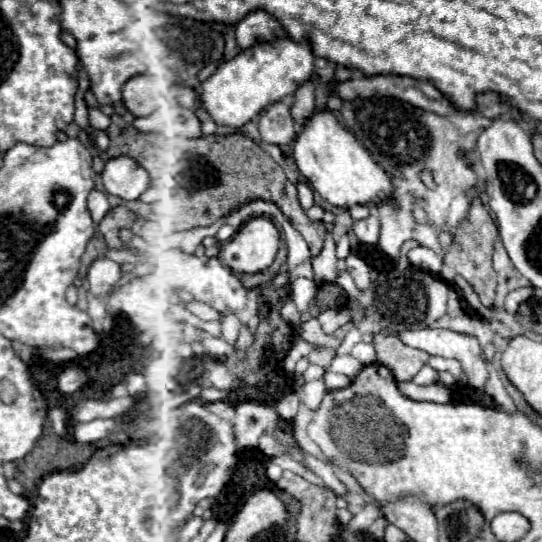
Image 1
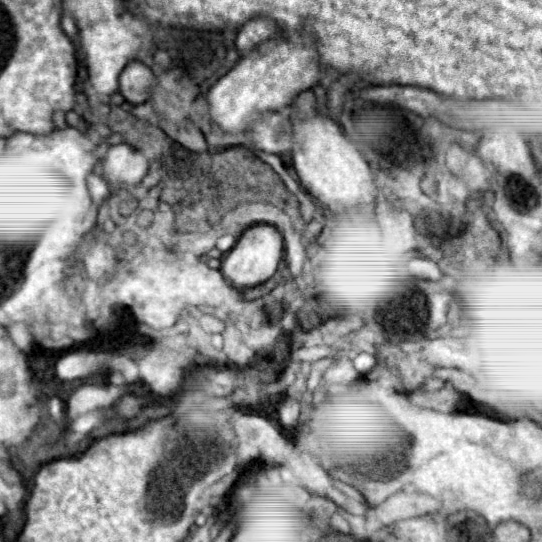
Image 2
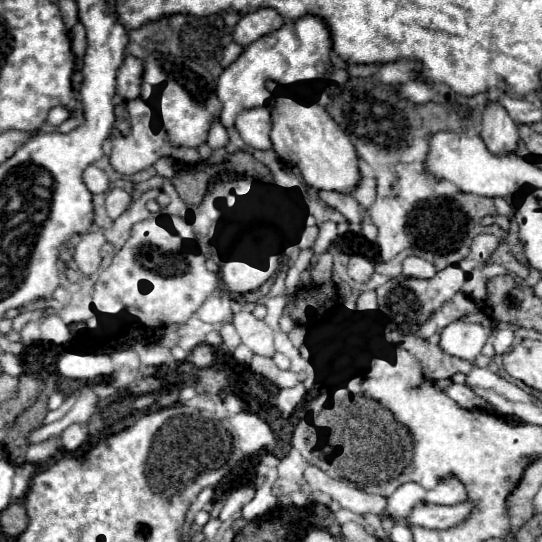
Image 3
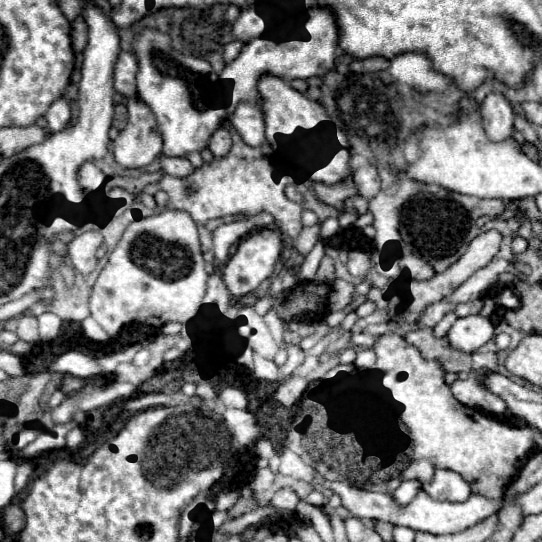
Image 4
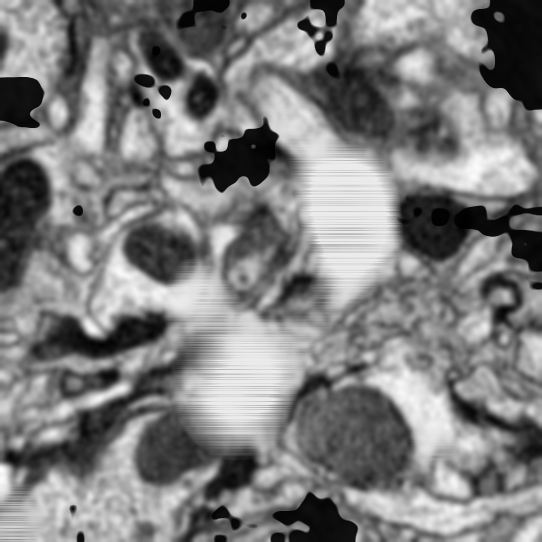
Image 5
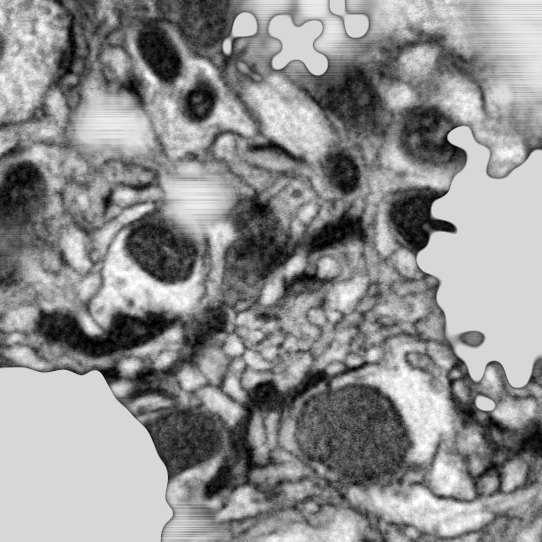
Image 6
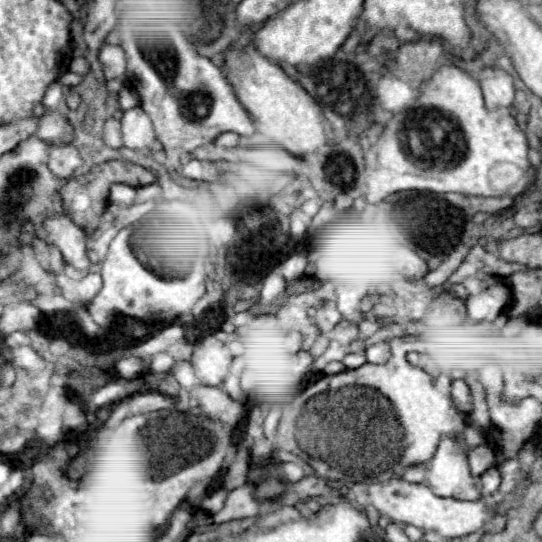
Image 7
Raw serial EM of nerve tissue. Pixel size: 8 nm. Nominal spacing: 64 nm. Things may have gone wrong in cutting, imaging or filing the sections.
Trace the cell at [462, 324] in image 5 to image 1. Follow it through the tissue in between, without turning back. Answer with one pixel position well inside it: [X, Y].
[442, 342]

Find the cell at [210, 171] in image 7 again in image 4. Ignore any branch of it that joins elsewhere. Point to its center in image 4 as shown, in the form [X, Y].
[176, 168]

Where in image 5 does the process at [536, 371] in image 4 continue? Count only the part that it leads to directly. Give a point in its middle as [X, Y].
[537, 360]

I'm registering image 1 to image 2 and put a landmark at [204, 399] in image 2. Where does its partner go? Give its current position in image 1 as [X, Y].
[202, 388]

